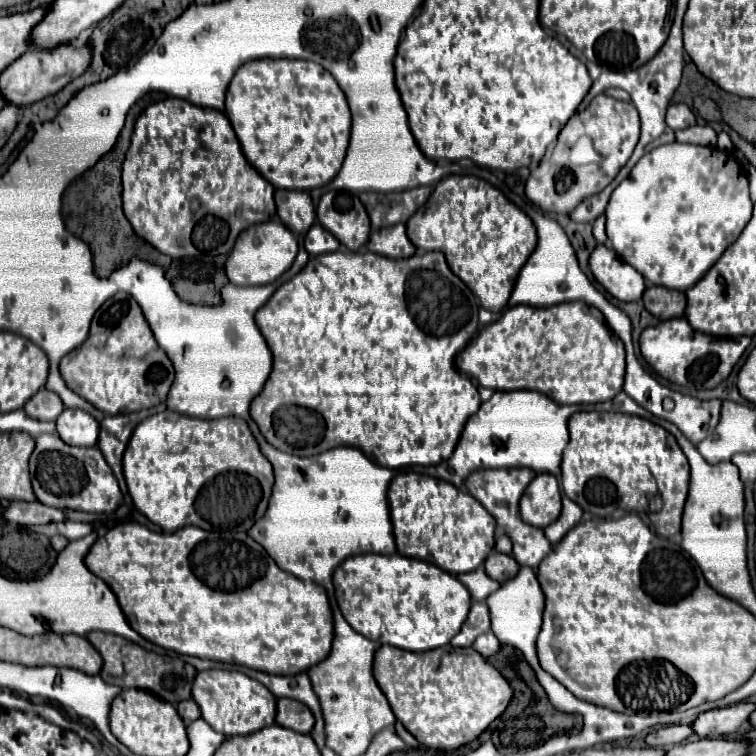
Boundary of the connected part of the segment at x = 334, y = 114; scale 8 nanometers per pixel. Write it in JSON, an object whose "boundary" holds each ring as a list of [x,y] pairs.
{"boundary":[[[256,59],[244,63],[226,93],[226,115],[246,159],[278,189],[310,191],[328,185],[340,171],[350,141],[352,114],[336,79],[320,65],[298,59]]]}

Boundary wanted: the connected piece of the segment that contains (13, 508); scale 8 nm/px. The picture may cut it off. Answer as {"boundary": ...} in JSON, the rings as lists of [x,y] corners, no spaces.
{"boundary":[[[14,501],[6,511],[4,511],[6,521],[16,523],[16,525],[44,525],[50,521],[56,523],[64,521],[66,515],[60,509],[42,505],[38,501],[26,503],[26,501]]]}

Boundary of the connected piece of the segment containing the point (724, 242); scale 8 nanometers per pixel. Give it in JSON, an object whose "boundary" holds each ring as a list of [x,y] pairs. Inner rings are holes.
{"boundary":[[[668,143],[668,145],[660,145],[656,149],[652,149],[650,153],[644,155],[644,159],[640,159],[640,163],[636,163],[636,167],[632,169],[632,173],[614,189],[608,207],[606,207],[606,235],[614,247],[614,251],[618,255],[624,255],[626,249],[632,249],[632,255],[626,259],[636,271],[640,271],[650,283],[654,285],[694,285],[698,283],[706,271],[720,259],[720,255],[740,237],[740,233],[744,231],[746,223],[752,217],[752,199],[750,199],[750,189],[748,189],[748,177],[744,175],[742,167],[738,165],[738,161],[716,149],[716,147],[702,147],[702,145],[686,145],[686,143]]]}

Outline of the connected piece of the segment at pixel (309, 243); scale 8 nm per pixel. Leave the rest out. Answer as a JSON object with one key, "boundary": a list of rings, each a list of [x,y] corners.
{"boundary":[[[314,223],[312,229],[306,233],[306,239],[304,239],[304,249],[312,257],[324,255],[324,253],[330,253],[330,251],[336,251],[338,245],[340,245],[338,239],[330,231],[326,231],[320,223]]]}

